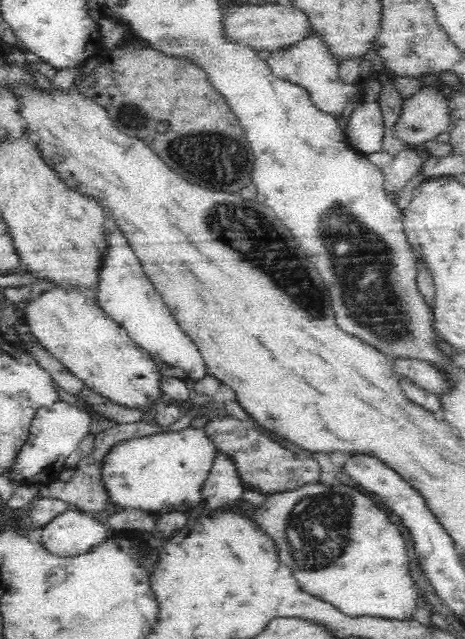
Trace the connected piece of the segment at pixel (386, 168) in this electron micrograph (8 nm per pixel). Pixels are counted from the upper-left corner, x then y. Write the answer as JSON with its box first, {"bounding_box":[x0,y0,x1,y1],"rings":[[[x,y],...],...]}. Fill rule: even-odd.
{"bounding_box":[367,150,423,196],"rings":[[[384,150],[367,154],[367,158],[380,168],[384,176],[384,187],[391,196],[409,183],[423,165],[422,157],[413,150],[400,150],[400,153],[391,154]]]}

